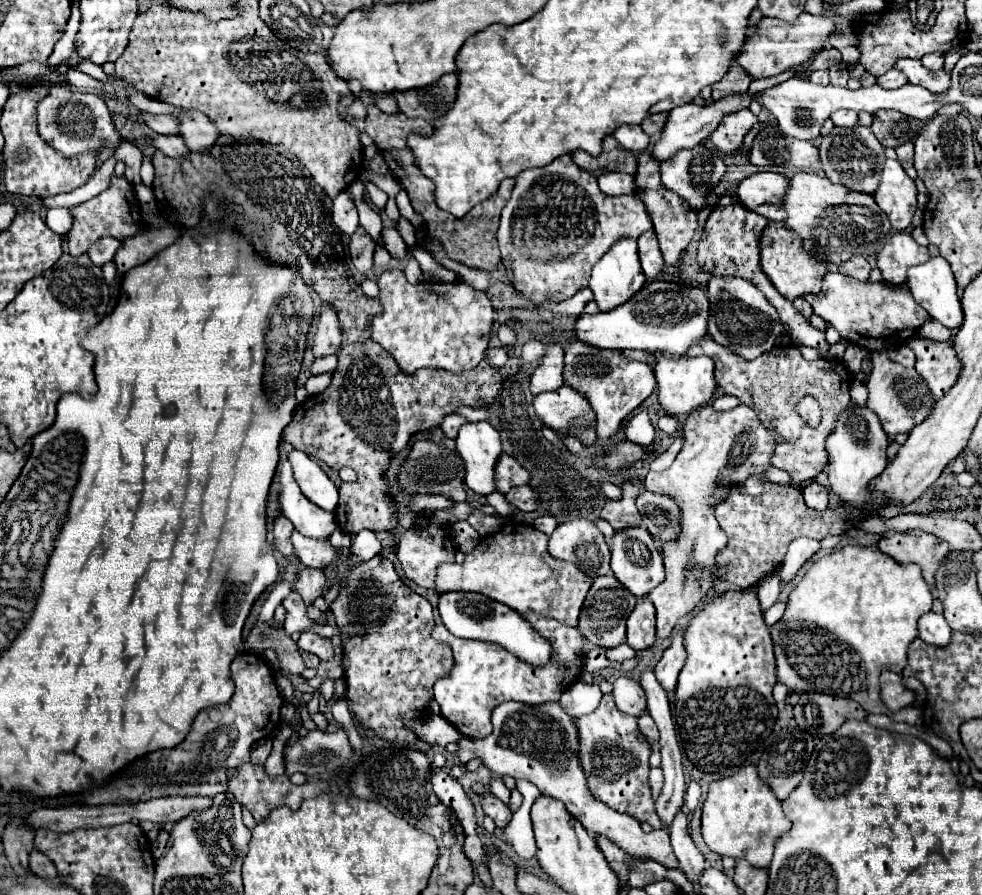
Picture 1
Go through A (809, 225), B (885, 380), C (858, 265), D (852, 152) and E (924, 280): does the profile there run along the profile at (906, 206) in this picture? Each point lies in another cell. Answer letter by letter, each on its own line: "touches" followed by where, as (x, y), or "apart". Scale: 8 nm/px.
A: touches (883, 211)
B: apart
C: apart
D: touches (879, 177)
E: apart

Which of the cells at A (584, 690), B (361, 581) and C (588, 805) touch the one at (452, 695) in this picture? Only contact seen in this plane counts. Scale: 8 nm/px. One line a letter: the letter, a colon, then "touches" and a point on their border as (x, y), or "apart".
A: touches (567, 688)
B: touches (451, 654)
C: touches (499, 705)

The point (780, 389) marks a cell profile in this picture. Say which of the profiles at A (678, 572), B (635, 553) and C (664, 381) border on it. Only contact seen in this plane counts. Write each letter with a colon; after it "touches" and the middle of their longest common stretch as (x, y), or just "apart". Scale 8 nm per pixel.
A: touches (764, 427)
B: apart
C: touches (712, 361)

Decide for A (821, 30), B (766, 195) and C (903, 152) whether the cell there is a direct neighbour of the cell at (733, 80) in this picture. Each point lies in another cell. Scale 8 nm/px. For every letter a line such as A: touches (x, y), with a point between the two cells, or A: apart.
A: touches (744, 70)
B: apart
C: apart

